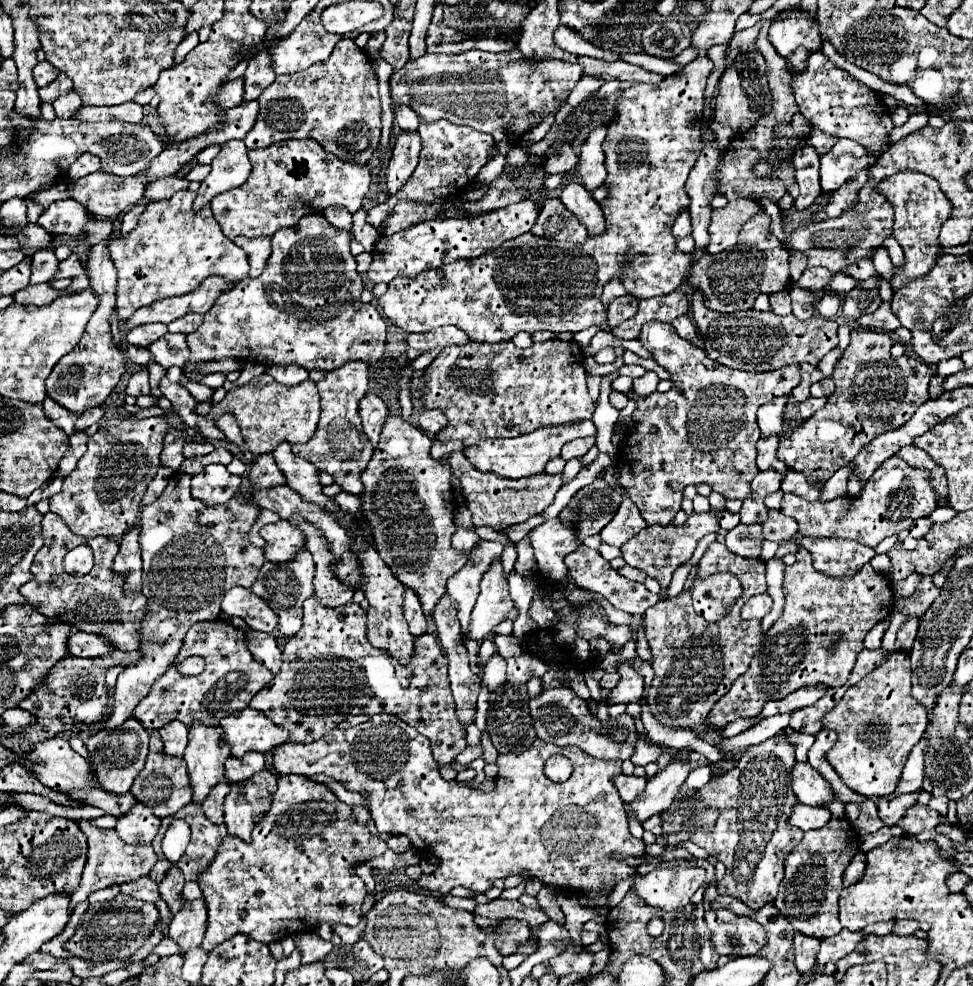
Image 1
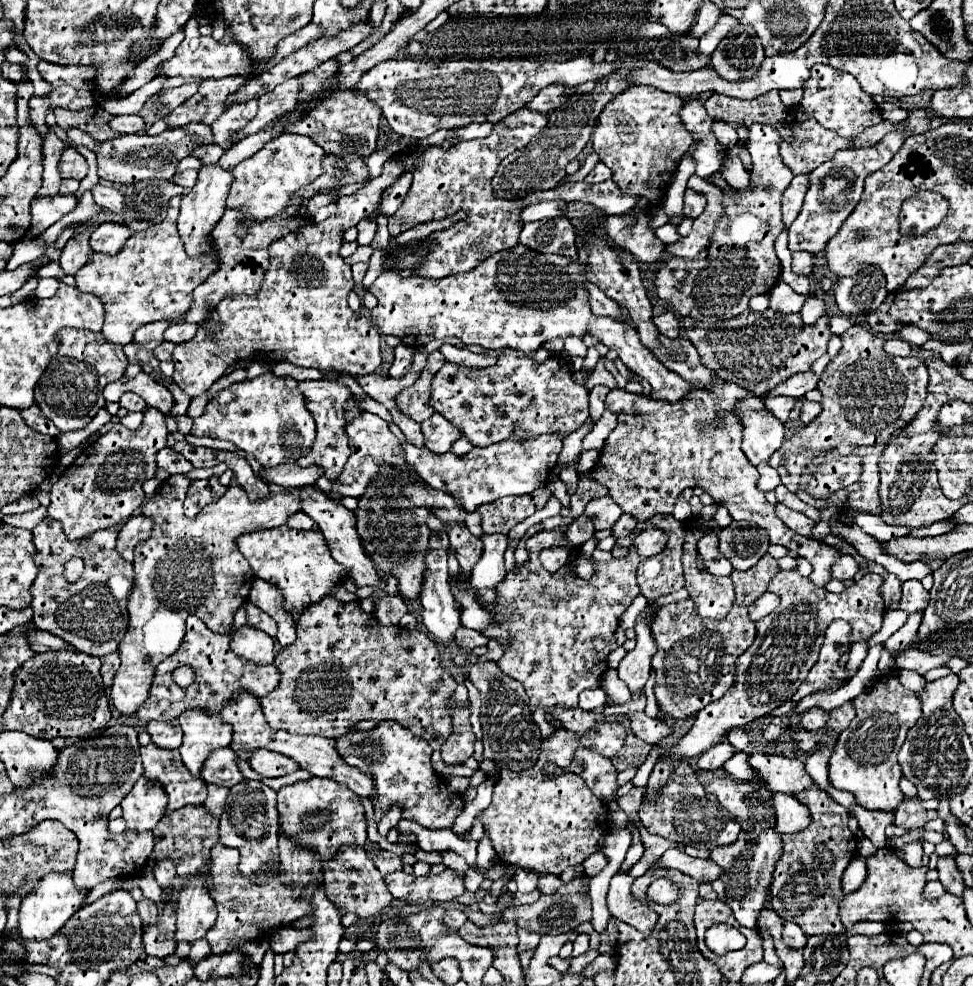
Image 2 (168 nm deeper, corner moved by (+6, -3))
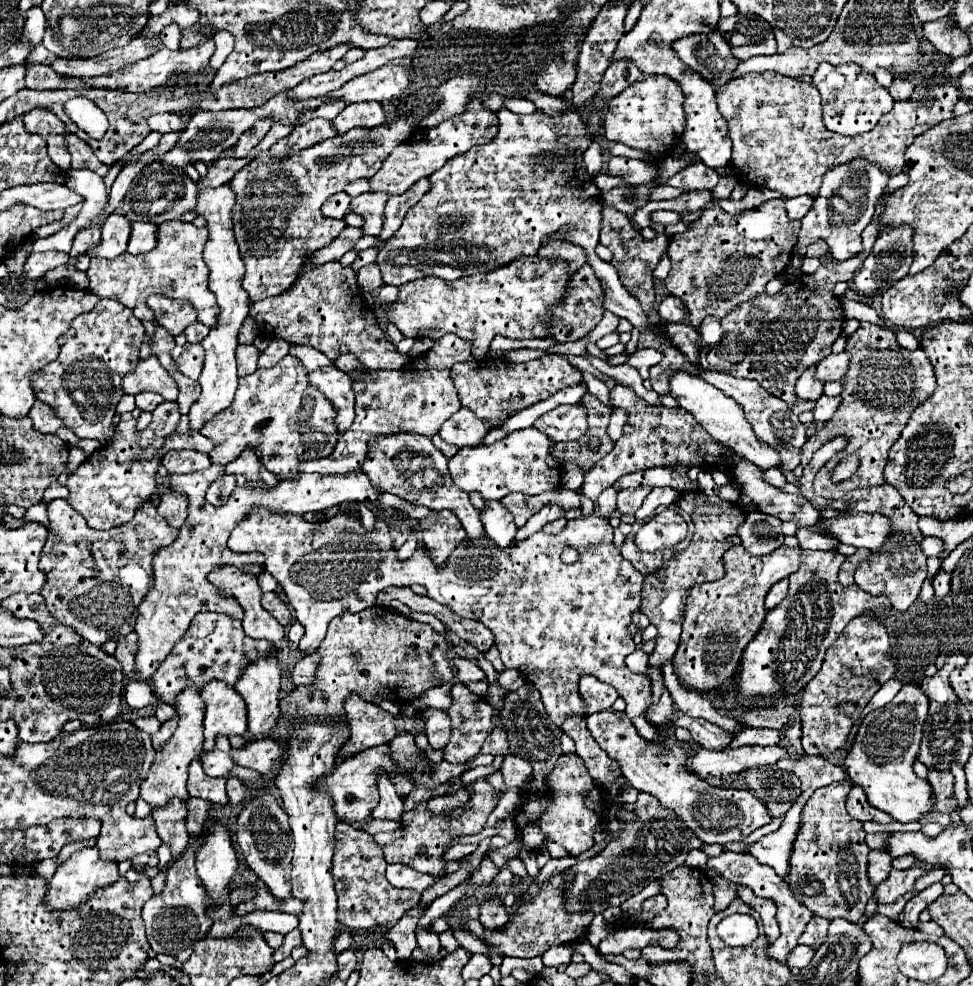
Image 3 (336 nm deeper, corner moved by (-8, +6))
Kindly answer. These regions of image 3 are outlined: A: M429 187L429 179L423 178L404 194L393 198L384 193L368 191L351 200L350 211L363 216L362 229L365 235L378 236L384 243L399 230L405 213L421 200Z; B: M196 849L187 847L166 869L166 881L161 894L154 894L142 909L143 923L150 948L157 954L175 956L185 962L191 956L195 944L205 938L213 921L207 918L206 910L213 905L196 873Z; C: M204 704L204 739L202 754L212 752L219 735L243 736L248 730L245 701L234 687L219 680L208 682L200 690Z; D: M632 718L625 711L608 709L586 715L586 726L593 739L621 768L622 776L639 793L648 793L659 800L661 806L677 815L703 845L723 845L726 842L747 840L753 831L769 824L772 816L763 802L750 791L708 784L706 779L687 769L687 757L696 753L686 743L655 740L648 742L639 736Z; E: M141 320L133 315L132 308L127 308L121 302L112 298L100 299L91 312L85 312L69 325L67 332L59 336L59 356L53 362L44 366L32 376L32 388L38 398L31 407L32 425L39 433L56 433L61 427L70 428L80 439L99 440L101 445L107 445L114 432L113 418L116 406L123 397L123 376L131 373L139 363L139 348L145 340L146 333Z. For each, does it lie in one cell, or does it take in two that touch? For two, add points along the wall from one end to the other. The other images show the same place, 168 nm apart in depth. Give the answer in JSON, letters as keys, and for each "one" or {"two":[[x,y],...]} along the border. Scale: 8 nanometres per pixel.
{"A":{"two":[[390,198],[384,205],[383,222],[378,237]]},"B":"one","C":"one","D":"one","E":{"two":[[38,400],[44,401],[63,421],[64,425]]}}

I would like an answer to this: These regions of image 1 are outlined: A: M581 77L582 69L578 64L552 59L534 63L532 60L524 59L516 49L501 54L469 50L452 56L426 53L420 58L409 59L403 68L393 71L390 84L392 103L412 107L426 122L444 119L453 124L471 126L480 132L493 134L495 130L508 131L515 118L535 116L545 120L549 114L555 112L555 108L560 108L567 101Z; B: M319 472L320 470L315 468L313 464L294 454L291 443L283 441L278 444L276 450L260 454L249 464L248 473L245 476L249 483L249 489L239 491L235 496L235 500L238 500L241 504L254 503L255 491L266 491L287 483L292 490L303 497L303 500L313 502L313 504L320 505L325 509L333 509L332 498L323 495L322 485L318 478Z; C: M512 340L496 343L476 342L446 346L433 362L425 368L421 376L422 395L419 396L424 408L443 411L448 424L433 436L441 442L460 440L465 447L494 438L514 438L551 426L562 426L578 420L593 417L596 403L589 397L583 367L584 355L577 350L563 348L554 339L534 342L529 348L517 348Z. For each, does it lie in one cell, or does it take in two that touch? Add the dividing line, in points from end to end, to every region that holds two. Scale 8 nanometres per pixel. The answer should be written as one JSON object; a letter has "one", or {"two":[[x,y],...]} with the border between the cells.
{"A":"one","B":{"two":[[270,452],[277,467],[286,482]]},"C":"one"}

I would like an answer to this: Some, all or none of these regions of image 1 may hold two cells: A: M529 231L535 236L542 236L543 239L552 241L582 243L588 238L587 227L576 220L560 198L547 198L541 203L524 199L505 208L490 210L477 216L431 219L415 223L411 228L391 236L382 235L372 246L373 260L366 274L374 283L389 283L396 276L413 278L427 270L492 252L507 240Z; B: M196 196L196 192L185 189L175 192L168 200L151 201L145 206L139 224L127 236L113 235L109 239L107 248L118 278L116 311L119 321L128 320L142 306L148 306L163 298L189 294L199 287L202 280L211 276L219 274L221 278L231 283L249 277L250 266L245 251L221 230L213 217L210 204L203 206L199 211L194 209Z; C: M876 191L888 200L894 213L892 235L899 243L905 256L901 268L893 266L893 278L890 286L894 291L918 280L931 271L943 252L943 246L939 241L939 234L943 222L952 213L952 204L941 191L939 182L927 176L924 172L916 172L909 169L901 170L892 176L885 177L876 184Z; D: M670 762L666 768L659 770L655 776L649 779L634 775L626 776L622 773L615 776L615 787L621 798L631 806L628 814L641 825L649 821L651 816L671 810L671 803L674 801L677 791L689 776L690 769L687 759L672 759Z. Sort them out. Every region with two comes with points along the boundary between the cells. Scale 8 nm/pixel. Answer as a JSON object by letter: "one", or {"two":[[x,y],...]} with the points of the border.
{"A":{"two":[[541,203],[536,217],[530,230]]},"B":"one","C":"one","D":{"two":[[648,779],[644,792],[629,803]]}}

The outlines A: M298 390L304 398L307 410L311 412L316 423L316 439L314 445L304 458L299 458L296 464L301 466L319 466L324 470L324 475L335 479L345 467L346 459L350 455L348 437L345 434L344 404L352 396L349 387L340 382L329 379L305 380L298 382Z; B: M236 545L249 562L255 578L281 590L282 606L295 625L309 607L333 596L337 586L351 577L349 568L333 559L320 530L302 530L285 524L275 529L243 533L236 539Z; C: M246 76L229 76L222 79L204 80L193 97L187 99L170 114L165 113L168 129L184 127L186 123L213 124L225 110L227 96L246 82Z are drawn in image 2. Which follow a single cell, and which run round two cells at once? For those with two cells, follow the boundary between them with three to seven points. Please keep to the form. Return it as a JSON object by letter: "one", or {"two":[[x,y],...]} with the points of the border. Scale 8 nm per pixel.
{"A":"one","B":"one","C":"one"}

